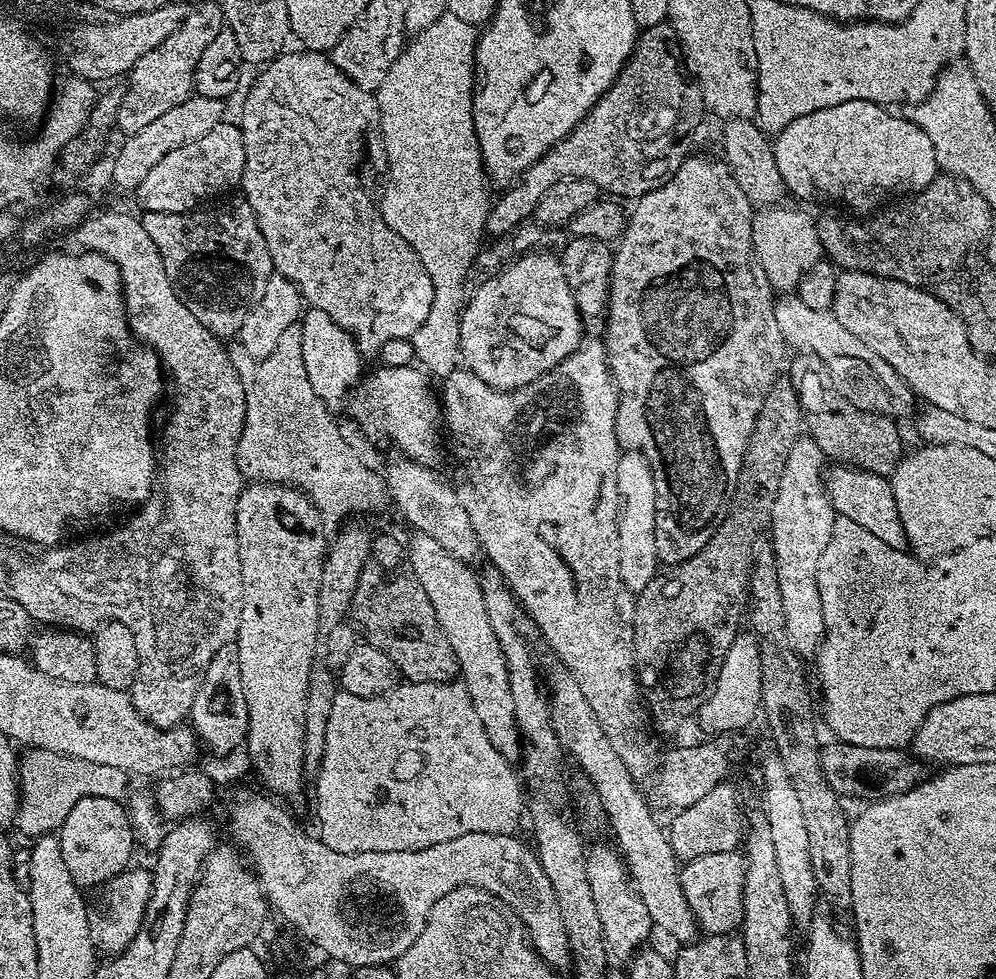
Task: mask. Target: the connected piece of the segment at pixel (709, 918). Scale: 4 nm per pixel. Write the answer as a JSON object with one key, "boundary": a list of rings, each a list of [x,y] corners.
{"boundary":[[[739,851],[706,854],[679,869],[689,908],[708,934],[732,934],[744,922],[744,857]]]}

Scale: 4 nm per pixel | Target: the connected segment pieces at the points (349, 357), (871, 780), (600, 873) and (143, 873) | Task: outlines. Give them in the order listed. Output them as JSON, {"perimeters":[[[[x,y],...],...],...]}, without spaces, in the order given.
{"perimeters":[[[[309,307],[303,313],[298,327],[300,330],[300,341],[302,342],[302,366],[306,366],[308,384],[314,390],[316,396],[324,399],[324,403],[328,405],[329,409],[336,410],[336,407],[343,402],[344,395],[346,395],[346,400],[346,397],[353,391],[354,385],[362,376],[362,371],[360,372],[362,355],[356,340],[348,333],[348,329],[343,328],[330,314],[326,314],[322,310],[313,307]]],[[[832,742],[828,749],[825,747],[821,751],[820,760],[824,778],[838,797],[865,796],[865,801],[868,802],[877,798],[899,796],[901,792],[908,791],[910,786],[927,780],[930,775],[929,765],[925,761],[917,760],[900,748],[867,748]]],[[[606,844],[592,845],[585,853],[586,876],[590,881],[590,890],[593,891],[594,904],[598,909],[598,916],[602,921],[605,947],[611,955],[635,953],[645,940],[654,925],[640,895],[632,885],[629,870],[621,853]]],[[[124,869],[100,887],[95,889],[87,901],[87,922],[89,938],[97,951],[115,954],[124,949],[140,929],[147,912],[149,895],[152,893],[152,876],[149,869]]]]}

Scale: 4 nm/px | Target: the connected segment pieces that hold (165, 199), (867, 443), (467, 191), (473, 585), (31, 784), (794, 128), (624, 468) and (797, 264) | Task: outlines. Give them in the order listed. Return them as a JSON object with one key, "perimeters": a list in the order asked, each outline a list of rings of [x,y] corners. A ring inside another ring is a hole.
{"perimeters":[[[[221,122],[214,130],[210,130],[202,138],[198,138],[189,144],[183,144],[177,148],[169,148],[164,153],[164,157],[142,178],[142,182],[134,189],[136,200],[148,212],[161,212],[164,218],[177,214],[188,214],[199,209],[203,200],[212,200],[215,196],[220,196],[223,192],[228,192],[233,187],[239,185],[242,178],[242,170],[246,162],[246,146],[240,133],[239,127],[235,123]]],[[[800,354],[792,364],[790,379],[800,400],[807,435],[823,450],[825,457],[841,465],[852,465],[870,474],[891,477],[905,455],[900,441],[900,428],[891,420],[891,415],[882,412],[858,410],[849,400],[839,394],[812,396],[812,380],[828,380],[828,371],[821,360],[811,354]]],[[[445,12],[434,26],[426,26],[426,30],[415,33],[407,41],[406,47],[401,52],[400,57],[390,66],[382,86],[377,88],[374,95],[376,105],[380,107],[380,127],[379,131],[384,134],[384,152],[388,155],[388,181],[384,184],[384,193],[378,196],[378,211],[384,217],[384,221],[410,244],[421,258],[422,266],[428,271],[429,278],[434,284],[434,306],[431,307],[430,318],[417,332],[411,336],[411,342],[416,351],[416,360],[425,369],[433,368],[440,378],[449,376],[456,371],[460,360],[460,313],[464,310],[466,303],[466,281],[468,271],[472,268],[472,260],[479,253],[482,247],[480,236],[484,232],[484,219],[488,217],[490,207],[490,196],[484,193],[484,180],[486,173],[484,162],[480,159],[480,143],[474,130],[472,121],[472,86],[474,83],[474,73],[476,71],[476,41],[478,39],[477,29],[470,23],[456,18],[454,14]]],[[[419,534],[413,537],[412,544],[407,545],[408,561],[412,563],[414,574],[418,574],[418,582],[422,582],[422,588],[430,598],[430,606],[434,606],[441,630],[456,651],[456,661],[460,664],[459,675],[468,689],[478,718],[487,721],[495,708],[501,708],[504,714],[511,714],[514,702],[510,698],[506,658],[502,658],[502,646],[498,646],[498,638],[494,638],[494,629],[490,626],[490,617],[486,615],[479,575],[475,571],[472,573],[465,561],[442,550],[434,538]]],[[[45,748],[25,751],[18,764],[18,807],[15,827],[20,827],[29,838],[59,829],[70,810],[87,796],[101,796],[123,801],[129,795],[129,777],[114,766],[102,766],[85,760],[75,760],[60,756],[57,752],[47,752]]],[[[852,100],[799,116],[774,140],[776,161],[787,191],[804,200],[832,199],[836,204],[848,204],[860,212],[868,212],[875,204],[882,203],[884,196],[895,192],[915,194],[930,186],[938,174],[930,138],[911,118],[903,120],[892,112],[895,111],[872,100]]],[[[623,451],[615,470],[615,480],[622,507],[619,516],[619,574],[622,582],[634,594],[651,585],[659,571],[660,557],[657,554],[656,491],[654,490],[653,465],[641,452]]],[[[784,207],[759,209],[752,218],[752,251],[756,253],[757,262],[776,290],[795,289],[804,279],[804,273],[822,256],[814,220],[800,208]]]]}

